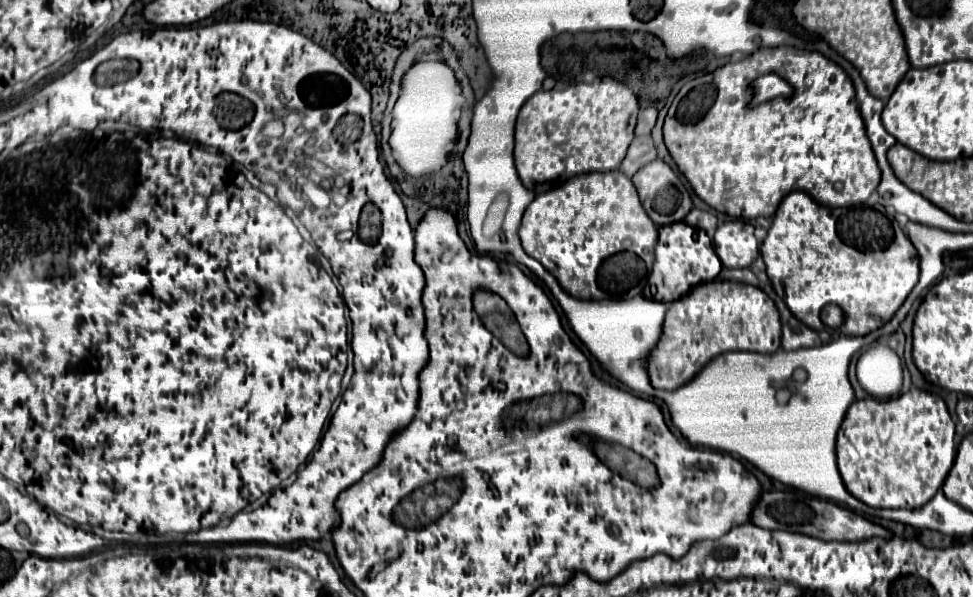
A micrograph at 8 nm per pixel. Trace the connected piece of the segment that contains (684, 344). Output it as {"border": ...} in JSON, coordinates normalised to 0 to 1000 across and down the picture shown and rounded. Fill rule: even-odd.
{"border":[[[734,471],[717,477],[709,494],[687,511],[678,571],[666,598],[670,648],[693,655],[707,642],[728,605],[746,588],[795,591],[802,585],[804,548],[787,491],[775,477],[756,471]]]}

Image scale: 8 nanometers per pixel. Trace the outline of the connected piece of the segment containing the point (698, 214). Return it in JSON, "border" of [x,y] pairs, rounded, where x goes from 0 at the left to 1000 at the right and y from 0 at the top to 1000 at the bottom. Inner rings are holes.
{"border":[[[711,350],[709,360],[705,360],[705,374],[709,374],[711,380],[717,380],[717,384],[724,384],[730,397],[736,387],[736,363],[732,357],[726,357],[719,350]]]}

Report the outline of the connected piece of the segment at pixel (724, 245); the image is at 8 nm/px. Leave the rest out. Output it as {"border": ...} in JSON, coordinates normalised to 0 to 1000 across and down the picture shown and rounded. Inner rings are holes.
{"border":[[[748,370],[740,377],[734,394],[734,420],[742,444],[750,451],[771,447],[779,427],[775,380],[769,370]]]}

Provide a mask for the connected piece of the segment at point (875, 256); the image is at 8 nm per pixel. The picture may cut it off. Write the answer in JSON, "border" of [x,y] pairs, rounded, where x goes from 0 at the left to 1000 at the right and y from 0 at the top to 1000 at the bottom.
{"border":[[[814,320],[800,347],[793,380],[781,424],[787,441],[787,457],[795,481],[806,487],[806,508],[816,521],[824,541],[837,554],[845,554],[847,541],[843,538],[843,521],[847,511],[857,508],[867,521],[865,558],[867,561],[892,561],[894,554],[913,541],[929,508],[937,481],[943,474],[943,424],[935,400],[923,390],[919,400],[919,384],[913,363],[894,347],[876,347],[876,350],[855,350],[841,343],[832,327],[824,320]]]}

